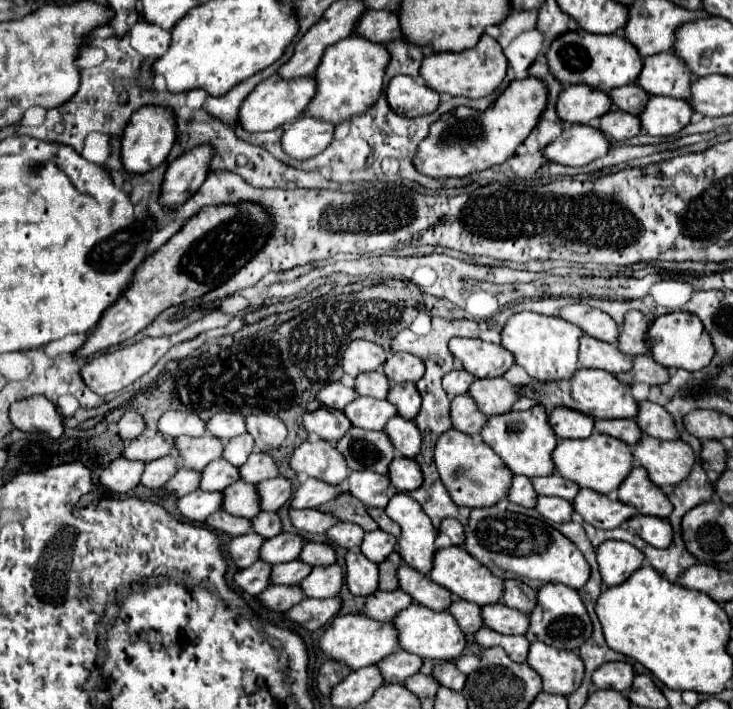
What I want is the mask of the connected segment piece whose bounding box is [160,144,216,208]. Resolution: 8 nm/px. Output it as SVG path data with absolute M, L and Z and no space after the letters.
M198 144L196 148L184 152L176 158L164 176L160 202L168 208L176 208L184 204L206 180L210 172L210 162L216 156L216 150L210 144Z

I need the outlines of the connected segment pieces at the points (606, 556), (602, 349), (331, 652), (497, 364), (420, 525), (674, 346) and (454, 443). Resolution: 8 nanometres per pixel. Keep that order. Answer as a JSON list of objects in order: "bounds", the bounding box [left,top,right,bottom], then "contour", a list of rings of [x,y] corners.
[{"bounds":[596,540,644,586],"contour":[[[608,540],[596,548],[596,562],[600,568],[602,582],[606,586],[622,584],[632,572],[640,568],[644,554],[640,554],[632,544]]]},{"bounds":[578,336,632,374],"contour":[[[582,336],[580,338],[580,352],[578,352],[580,366],[584,368],[598,368],[606,370],[610,374],[620,374],[632,368],[632,360],[624,356],[614,344],[600,342],[592,336]]]},{"bounds":[318,614,398,670],"contour":[[[348,614],[348,616],[336,616],[324,630],[324,634],[318,640],[318,648],[328,656],[330,660],[336,660],[350,670],[358,670],[364,666],[372,666],[380,662],[384,656],[392,654],[398,648],[398,634],[392,628],[390,622],[382,624],[376,620],[370,620],[362,614]]]},{"bounds":[448,338,514,378],"contour":[[[452,338],[448,348],[456,360],[462,362],[462,368],[476,378],[494,378],[502,376],[512,364],[514,356],[500,348],[500,344],[472,340],[472,338]]]},{"bounds":[384,492,436,574],"contour":[[[398,492],[390,498],[384,512],[400,526],[402,534],[398,538],[398,554],[400,558],[418,570],[420,574],[430,574],[432,558],[434,558],[434,538],[436,528],[408,494]]]},{"bounds":[646,312,714,370],"contour":[[[670,312],[656,316],[652,324],[646,330],[646,336],[650,340],[650,352],[652,358],[664,366],[664,368],[684,368],[684,370],[702,370],[710,364],[714,356],[712,340],[708,332],[704,330],[704,324],[696,314],[688,312]]]},{"bounds":[434,430,512,506],"contour":[[[456,430],[444,432],[436,442],[434,462],[440,480],[456,506],[494,506],[506,496],[512,482],[512,472],[504,466],[500,456],[496,456],[496,452],[492,452],[492,448],[480,440],[480,436],[466,436]]]}]

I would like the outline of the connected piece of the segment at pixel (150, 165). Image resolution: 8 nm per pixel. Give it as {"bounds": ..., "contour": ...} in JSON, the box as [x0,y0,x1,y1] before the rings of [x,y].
{"bounds":[122,106,176,172],"contour":[[[142,106],[136,110],[122,136],[122,164],[128,172],[148,172],[158,168],[170,154],[176,142],[176,116],[168,112],[170,106]]]}

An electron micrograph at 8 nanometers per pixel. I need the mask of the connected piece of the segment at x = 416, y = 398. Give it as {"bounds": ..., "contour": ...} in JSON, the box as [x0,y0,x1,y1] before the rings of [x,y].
{"bounds":[388,382,420,420],"contour":[[[412,382],[404,384],[394,384],[388,392],[388,402],[396,406],[400,416],[406,416],[408,420],[414,420],[416,414],[420,412],[420,394]]]}

